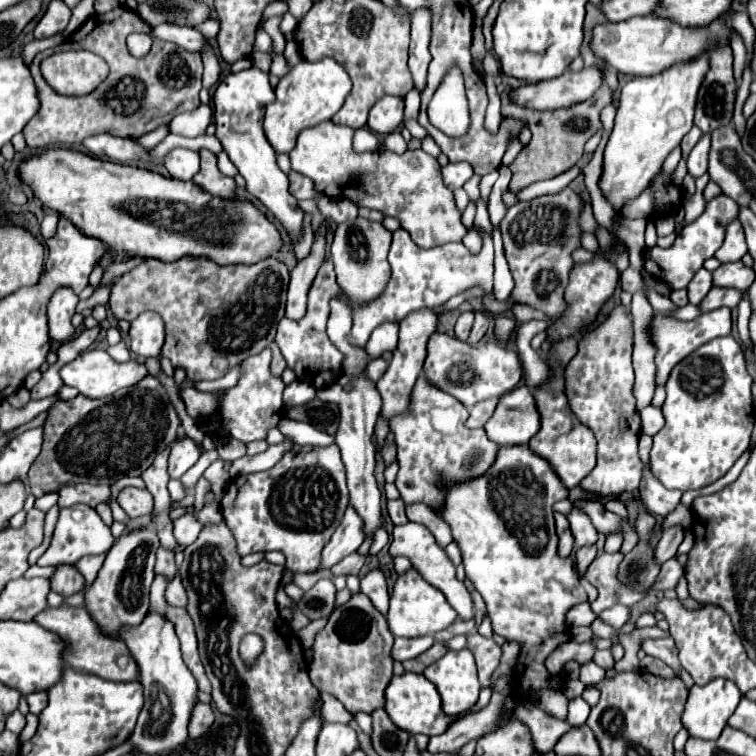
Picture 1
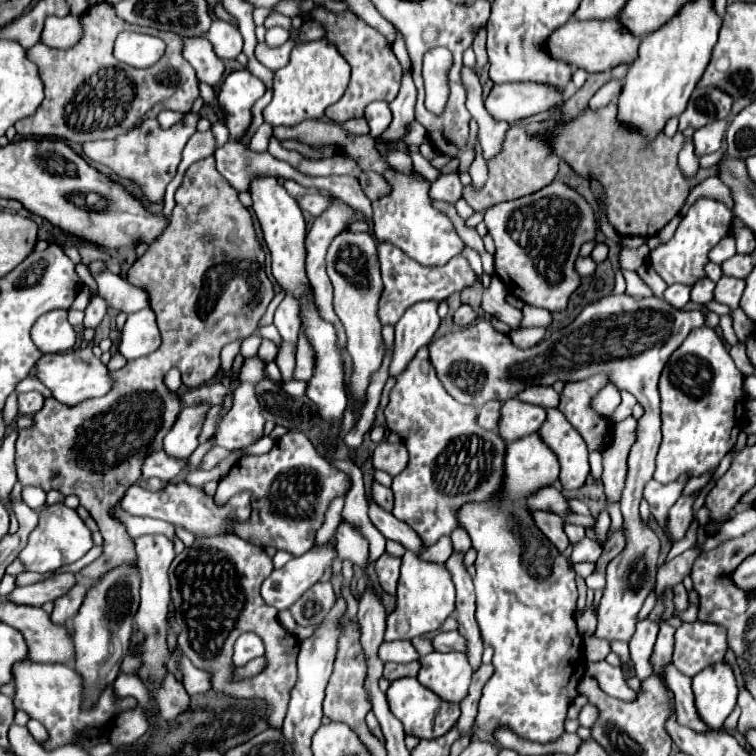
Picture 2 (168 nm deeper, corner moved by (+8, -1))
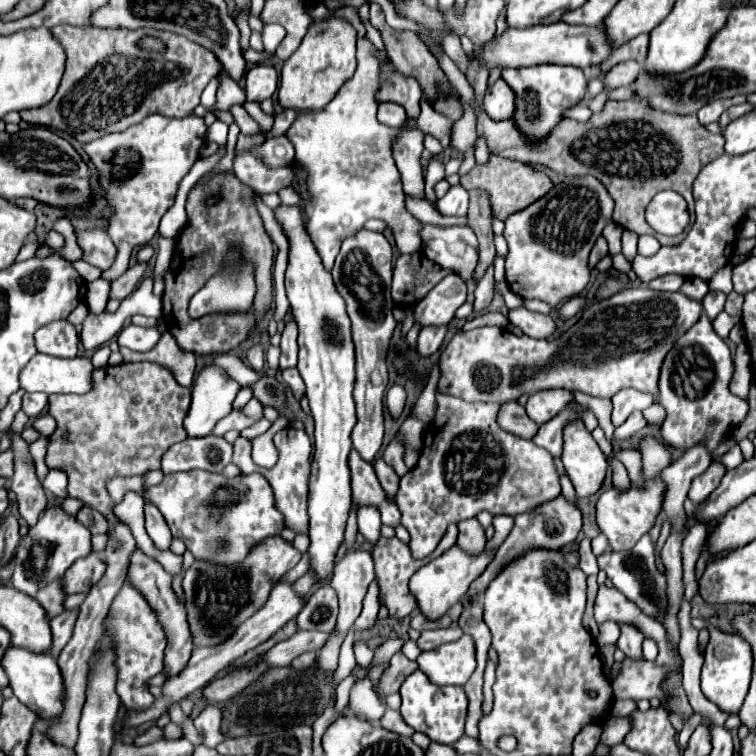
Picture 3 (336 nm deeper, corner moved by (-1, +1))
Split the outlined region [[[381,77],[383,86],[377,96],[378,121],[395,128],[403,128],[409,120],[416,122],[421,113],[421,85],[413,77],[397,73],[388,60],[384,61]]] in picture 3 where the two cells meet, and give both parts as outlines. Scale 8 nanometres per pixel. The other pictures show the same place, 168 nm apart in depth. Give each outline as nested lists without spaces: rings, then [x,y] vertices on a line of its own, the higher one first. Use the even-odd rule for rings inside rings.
[[[388,60],[384,61],[381,71],[383,86],[378,93],[379,102],[394,102],[402,105],[409,120],[415,121],[421,113],[421,100],[423,91],[421,85],[413,77],[404,77],[397,73]]]
[[[379,102],[377,119],[380,123],[395,128],[403,128],[403,125],[409,121],[404,107],[394,102]]]

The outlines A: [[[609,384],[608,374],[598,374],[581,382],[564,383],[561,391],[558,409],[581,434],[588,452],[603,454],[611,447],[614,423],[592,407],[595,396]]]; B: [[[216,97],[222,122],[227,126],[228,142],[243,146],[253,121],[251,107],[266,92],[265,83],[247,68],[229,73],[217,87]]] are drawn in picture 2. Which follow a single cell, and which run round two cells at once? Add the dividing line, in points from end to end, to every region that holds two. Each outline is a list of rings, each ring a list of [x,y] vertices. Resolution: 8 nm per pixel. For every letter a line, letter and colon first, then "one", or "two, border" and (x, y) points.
A: one
B: one

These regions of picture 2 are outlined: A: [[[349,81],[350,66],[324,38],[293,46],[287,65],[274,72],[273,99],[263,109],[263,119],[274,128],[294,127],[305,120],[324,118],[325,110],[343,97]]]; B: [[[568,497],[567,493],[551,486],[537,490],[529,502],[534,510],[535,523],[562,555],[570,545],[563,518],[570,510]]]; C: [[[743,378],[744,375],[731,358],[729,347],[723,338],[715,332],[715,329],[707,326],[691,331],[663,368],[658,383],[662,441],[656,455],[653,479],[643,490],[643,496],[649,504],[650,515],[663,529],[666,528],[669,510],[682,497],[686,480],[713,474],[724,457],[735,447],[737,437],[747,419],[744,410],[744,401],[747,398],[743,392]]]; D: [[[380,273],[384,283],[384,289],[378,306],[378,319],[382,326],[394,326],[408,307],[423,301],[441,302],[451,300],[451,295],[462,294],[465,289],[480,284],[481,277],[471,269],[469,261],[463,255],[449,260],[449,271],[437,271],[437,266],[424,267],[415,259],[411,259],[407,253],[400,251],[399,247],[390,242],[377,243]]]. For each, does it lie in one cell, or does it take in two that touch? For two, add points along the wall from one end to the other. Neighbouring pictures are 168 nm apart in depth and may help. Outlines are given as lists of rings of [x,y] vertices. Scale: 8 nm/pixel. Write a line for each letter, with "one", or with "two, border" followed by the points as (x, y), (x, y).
A: one
B: two, border (534, 510), (546, 509), (563, 516)
C: two, border (653, 479), (663, 483), (673, 481), (681, 475), (686, 479)
D: one

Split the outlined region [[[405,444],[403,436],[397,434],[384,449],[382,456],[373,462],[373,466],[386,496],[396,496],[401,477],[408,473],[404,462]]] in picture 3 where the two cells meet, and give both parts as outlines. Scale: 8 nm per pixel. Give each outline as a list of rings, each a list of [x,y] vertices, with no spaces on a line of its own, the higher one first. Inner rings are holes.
[[[398,433],[384,449],[381,457],[384,458],[387,465],[391,465],[393,467],[394,472],[396,472],[399,477],[403,477],[409,471],[408,466],[406,466],[404,462],[404,455],[405,444],[403,436]]]
[[[379,457],[373,462],[373,466],[376,472],[376,476],[378,477],[378,481],[380,481],[380,485],[386,496],[396,496],[396,492],[399,489],[399,481],[401,477],[399,477],[391,465],[387,465],[384,461],[383,457]]]

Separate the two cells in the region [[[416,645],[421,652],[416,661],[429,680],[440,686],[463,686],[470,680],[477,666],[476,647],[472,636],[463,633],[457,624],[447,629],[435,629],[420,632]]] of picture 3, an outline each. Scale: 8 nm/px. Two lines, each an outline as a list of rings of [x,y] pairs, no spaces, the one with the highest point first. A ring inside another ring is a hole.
[[[457,624],[447,629],[424,630],[420,632],[416,645],[421,652],[431,651],[440,647],[443,643],[457,641],[462,634],[462,629]]]
[[[463,633],[457,641],[420,652],[416,661],[420,670],[436,685],[463,686],[477,666],[475,643],[472,636]]]

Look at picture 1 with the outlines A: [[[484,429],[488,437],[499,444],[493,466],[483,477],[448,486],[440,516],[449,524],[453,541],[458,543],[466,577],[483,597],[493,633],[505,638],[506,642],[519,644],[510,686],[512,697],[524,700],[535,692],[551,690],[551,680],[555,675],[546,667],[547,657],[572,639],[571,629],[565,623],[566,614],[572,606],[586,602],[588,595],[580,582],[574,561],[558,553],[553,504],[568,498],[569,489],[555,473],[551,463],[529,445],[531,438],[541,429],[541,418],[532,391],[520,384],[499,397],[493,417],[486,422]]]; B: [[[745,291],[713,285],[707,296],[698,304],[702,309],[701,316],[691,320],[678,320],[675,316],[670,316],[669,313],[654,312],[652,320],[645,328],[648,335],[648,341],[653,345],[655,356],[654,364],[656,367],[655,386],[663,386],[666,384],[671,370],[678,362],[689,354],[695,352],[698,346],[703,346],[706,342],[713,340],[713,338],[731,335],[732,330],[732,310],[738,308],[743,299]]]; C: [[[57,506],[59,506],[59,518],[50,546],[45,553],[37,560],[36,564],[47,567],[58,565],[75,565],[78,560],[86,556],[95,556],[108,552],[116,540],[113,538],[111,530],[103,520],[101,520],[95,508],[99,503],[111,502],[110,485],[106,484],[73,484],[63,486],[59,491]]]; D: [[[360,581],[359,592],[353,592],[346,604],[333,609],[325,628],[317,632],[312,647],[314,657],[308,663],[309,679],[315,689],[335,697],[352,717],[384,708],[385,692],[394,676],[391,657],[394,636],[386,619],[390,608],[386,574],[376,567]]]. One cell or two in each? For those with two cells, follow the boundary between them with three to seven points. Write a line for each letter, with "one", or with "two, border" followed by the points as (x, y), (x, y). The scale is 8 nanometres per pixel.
A: two, border (528, 445), (507, 444), (499, 447)
B: two, border (731, 310), (721, 306), (702, 313)
C: two, border (60, 508), (82, 502), (94, 509)
D: two, border (359, 592), (364, 593), (370, 603), (385, 616)

